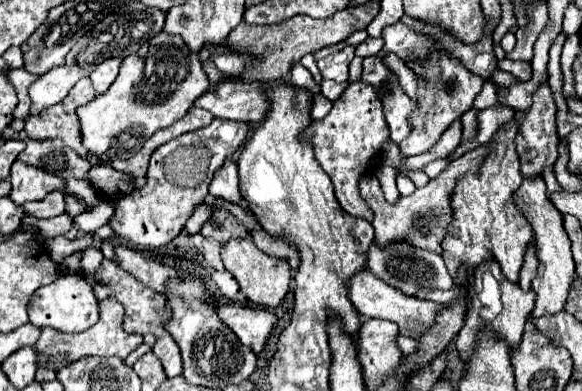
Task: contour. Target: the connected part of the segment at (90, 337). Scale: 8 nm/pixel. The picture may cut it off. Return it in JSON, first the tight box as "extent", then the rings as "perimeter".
{"extent":[33,299,143,371],"perimeter":[[[117,299],[99,301],[99,321],[83,333],[61,333],[61,331],[51,331],[51,327],[41,329],[41,335],[39,335],[37,343],[33,345],[33,349],[37,353],[37,365],[39,367],[45,365],[53,371],[61,371],[69,363],[79,361],[83,357],[91,357],[91,355],[101,355],[101,357],[113,357],[115,355],[119,359],[125,359],[131,351],[135,351],[143,343],[143,337],[125,333],[121,325],[123,325],[121,303]]]}

